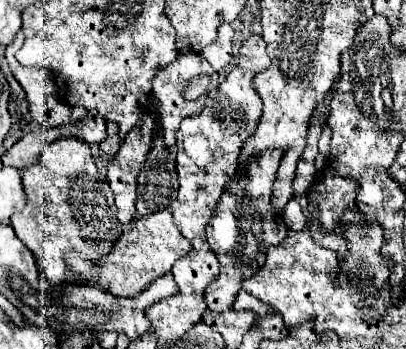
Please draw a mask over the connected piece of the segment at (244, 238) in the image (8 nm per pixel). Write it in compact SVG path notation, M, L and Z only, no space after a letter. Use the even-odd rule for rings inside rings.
M265 151L255 161L249 163L247 177L235 177L227 191L223 193L217 209L207 225L207 241L211 249L217 253L221 263L221 273L217 281L213 281L205 289L205 303L207 311L221 313L233 309L233 301L241 289L241 281L245 277L253 277L253 273L265 263L265 253L269 245L281 245L287 237L287 227L283 225L281 213L275 213L271 207L271 193L275 173L281 161L281 151ZM281 223L281 225L279 225Z

